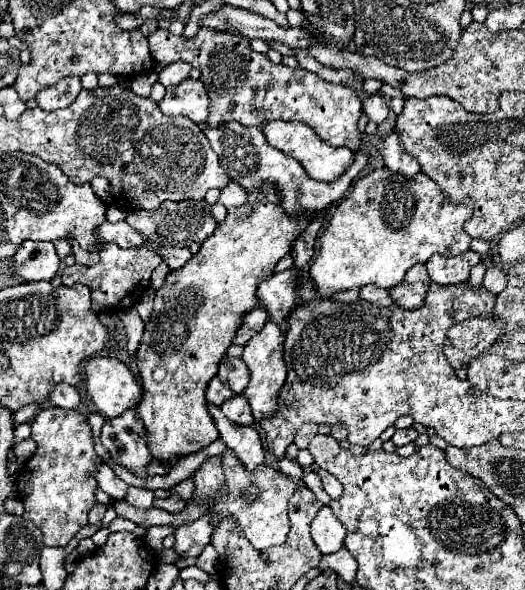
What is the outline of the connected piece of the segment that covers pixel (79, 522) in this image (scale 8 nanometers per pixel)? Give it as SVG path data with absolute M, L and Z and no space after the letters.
M58 407L40 411L32 421L32 439L38 443L38 449L18 473L24 519L42 531L42 543L46 547L66 547L68 541L88 525L88 511L96 505L96 469L102 459L94 451L90 425L78 411Z

